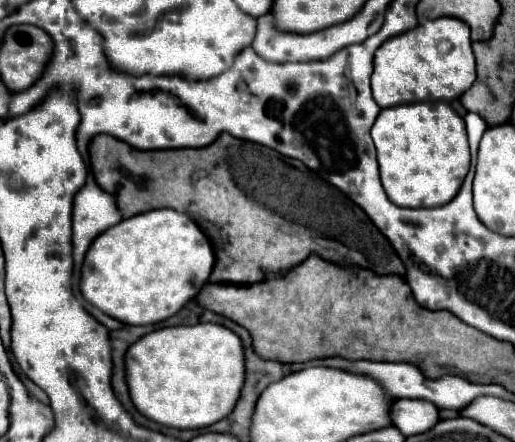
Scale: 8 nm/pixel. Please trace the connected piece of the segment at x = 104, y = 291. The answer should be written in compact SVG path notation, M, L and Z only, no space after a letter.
M157 209L103 231L89 247L79 289L85 301L125 325L151 325L173 317L193 299L213 269L213 249L205 233L187 215Z

